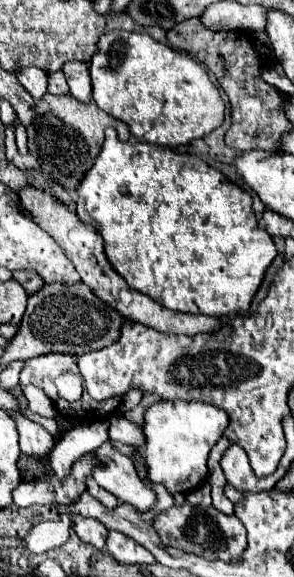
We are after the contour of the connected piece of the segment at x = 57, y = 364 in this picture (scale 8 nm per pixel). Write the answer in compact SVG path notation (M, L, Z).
M45 354L45 356L37 356L33 360L29 360L21 372L21 382L29 382L29 384L35 384L39 386L57 406L59 412L65 412L65 414L77 414L73 410L73 404L63 400L59 394L57 394L57 388L55 388L55 378L63 372L69 372L69 370L75 370L77 366L77 358L75 356L69 356L69 354Z

